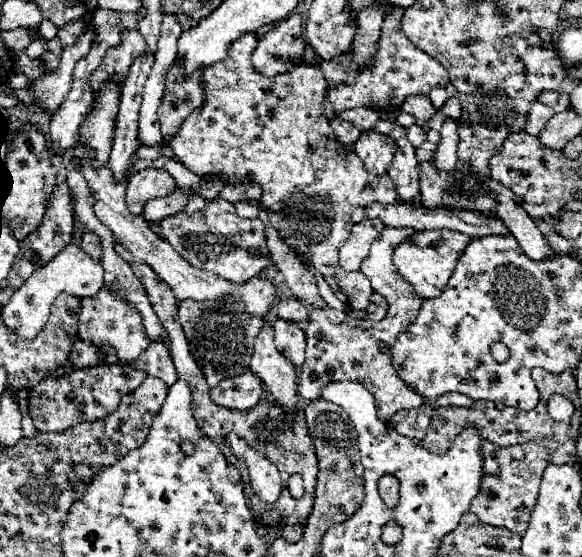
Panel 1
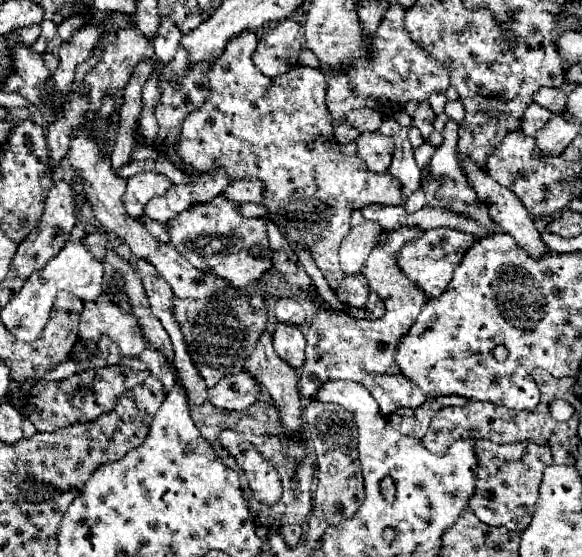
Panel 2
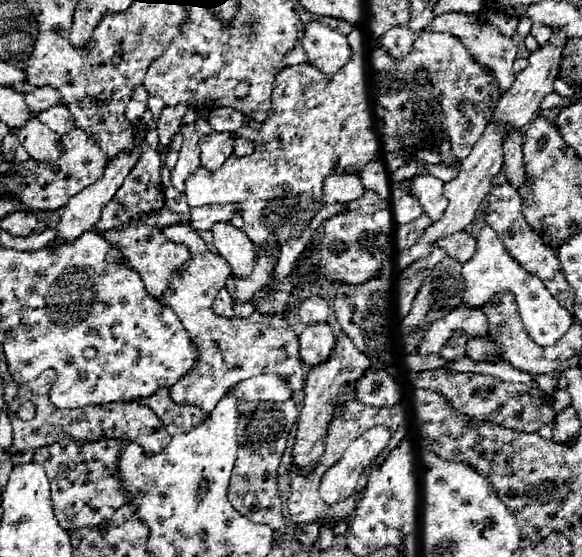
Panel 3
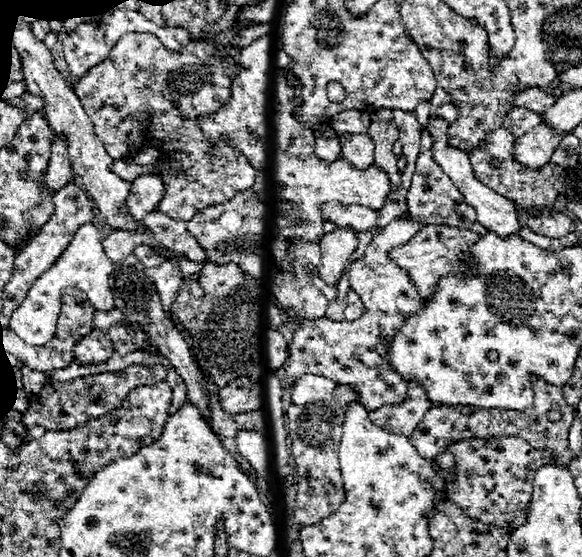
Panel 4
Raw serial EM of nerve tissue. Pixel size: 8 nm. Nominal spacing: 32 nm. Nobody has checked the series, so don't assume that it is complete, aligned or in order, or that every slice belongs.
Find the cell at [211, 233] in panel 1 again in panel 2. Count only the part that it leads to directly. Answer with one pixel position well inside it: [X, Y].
[214, 238]

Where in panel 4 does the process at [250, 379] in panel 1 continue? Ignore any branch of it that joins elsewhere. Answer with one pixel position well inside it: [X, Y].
[244, 396]

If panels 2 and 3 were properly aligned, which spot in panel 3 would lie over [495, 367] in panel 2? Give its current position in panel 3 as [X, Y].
[96, 366]

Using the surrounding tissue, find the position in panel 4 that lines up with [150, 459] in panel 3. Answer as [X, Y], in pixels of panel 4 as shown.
[428, 460]

